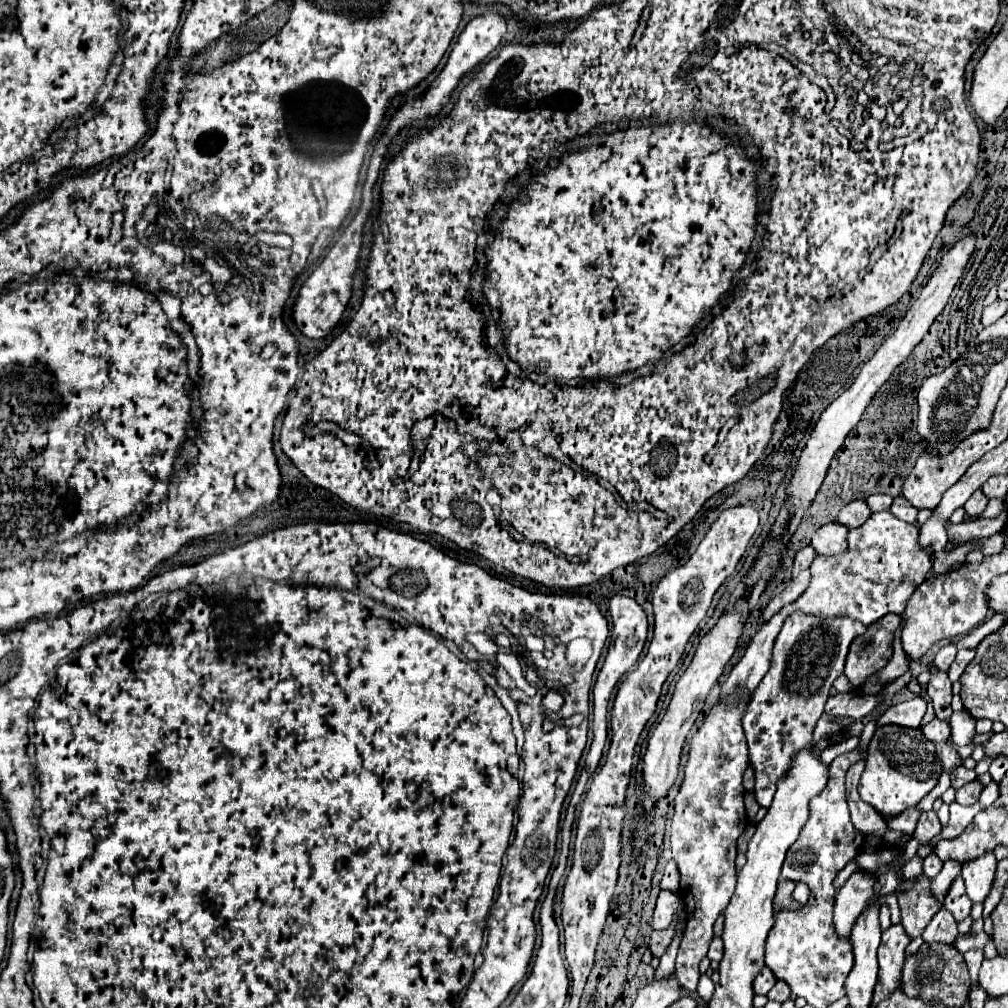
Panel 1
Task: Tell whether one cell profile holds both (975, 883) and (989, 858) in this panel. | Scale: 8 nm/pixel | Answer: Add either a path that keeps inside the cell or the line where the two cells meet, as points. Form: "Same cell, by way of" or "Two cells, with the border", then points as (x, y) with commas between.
Same cell, by way of (983, 871)

